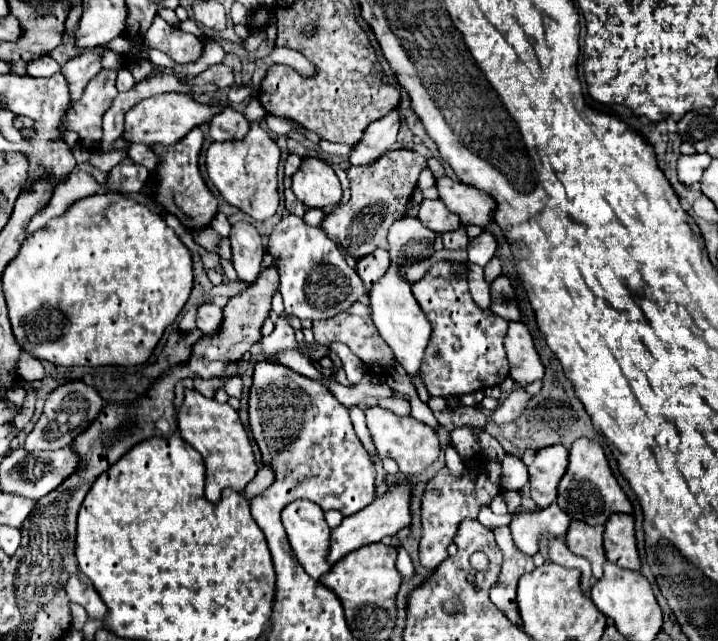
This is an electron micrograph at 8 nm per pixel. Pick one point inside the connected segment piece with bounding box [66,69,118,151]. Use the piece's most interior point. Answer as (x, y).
(85, 117)

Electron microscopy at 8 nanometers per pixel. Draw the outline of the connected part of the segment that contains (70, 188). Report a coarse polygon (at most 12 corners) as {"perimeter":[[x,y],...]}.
{"perimeter":[[80,169],[56,183],[49,203],[32,217],[27,235],[64,214],[72,203],[100,191]]}

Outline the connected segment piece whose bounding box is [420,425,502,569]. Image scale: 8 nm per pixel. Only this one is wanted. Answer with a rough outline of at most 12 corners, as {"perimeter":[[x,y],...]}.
{"perimeter":[[476,427],[450,441],[460,477],[442,467],[422,495],[420,563],[448,557],[458,525],[502,493],[500,463]]}

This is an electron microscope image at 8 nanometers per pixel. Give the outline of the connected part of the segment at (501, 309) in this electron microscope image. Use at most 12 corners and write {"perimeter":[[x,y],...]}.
{"perimeter":[[508,277],[490,283],[490,311],[518,321],[520,309]]}

